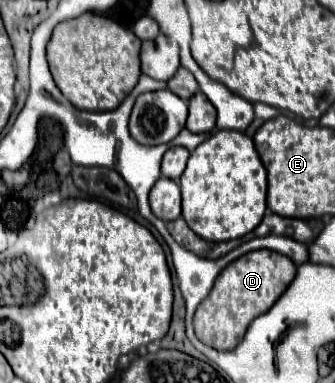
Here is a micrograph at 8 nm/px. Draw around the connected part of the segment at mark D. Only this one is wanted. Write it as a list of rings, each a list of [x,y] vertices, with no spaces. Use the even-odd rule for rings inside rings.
[[[258,249],[232,261],[218,277],[208,297],[198,305],[194,313],[196,337],[218,351],[234,349],[248,325],[262,313],[266,313],[274,301],[284,293],[296,275],[296,265],[282,253],[270,249]]]

